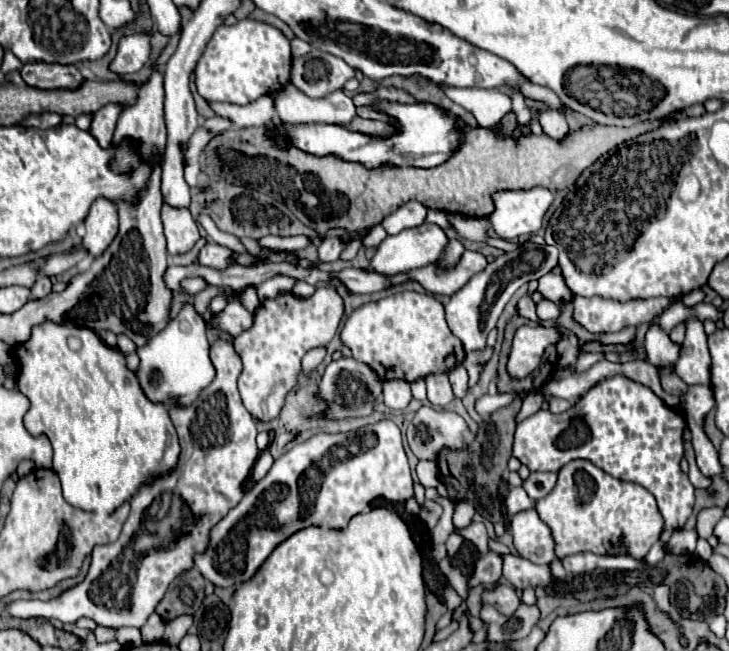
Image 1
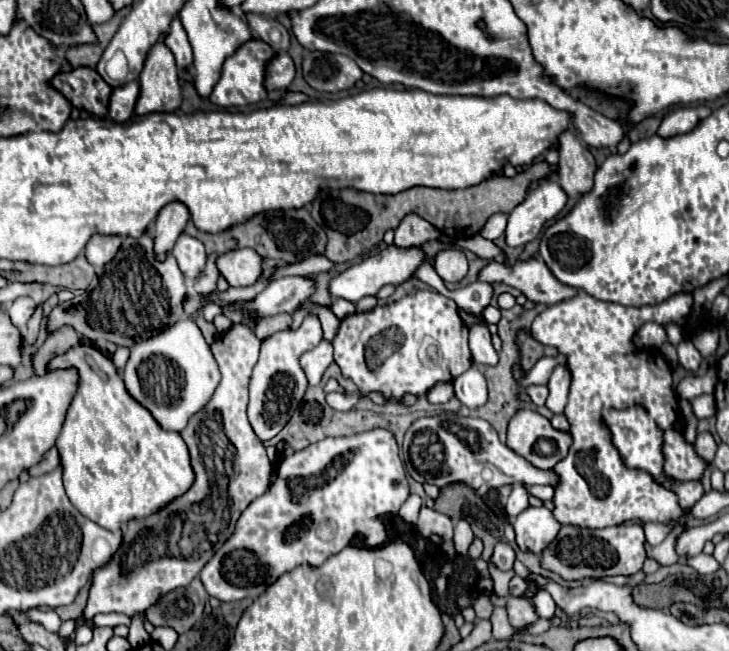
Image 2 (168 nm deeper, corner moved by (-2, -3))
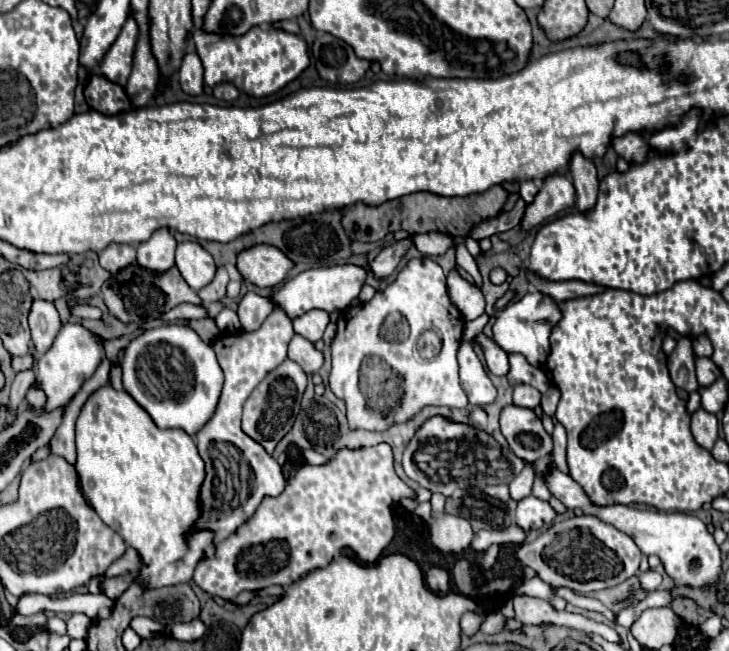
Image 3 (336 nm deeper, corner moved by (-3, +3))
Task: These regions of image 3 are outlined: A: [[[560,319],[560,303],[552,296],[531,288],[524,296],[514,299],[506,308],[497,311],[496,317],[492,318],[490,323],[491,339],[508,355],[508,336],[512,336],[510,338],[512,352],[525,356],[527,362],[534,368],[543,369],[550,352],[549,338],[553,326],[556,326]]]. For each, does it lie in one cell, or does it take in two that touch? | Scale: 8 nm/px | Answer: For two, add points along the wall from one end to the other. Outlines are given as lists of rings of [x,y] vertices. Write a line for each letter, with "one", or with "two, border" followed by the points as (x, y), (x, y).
A: one

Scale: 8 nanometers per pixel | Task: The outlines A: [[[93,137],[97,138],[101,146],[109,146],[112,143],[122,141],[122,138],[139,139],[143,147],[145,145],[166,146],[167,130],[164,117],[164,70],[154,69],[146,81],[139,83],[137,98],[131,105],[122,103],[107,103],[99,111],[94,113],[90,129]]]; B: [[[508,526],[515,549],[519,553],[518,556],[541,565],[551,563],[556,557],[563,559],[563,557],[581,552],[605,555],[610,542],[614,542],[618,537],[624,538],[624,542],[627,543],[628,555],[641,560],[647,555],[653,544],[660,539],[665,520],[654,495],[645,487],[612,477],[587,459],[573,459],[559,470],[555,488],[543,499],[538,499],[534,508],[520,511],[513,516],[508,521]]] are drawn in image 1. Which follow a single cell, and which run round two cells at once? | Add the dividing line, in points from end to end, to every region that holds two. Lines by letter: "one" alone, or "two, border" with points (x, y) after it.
A: two, border (124, 106), (116, 120), (112, 136), (113, 142)
B: two, border (533, 508), (550, 528), (554, 541), (554, 554), (556, 556)

